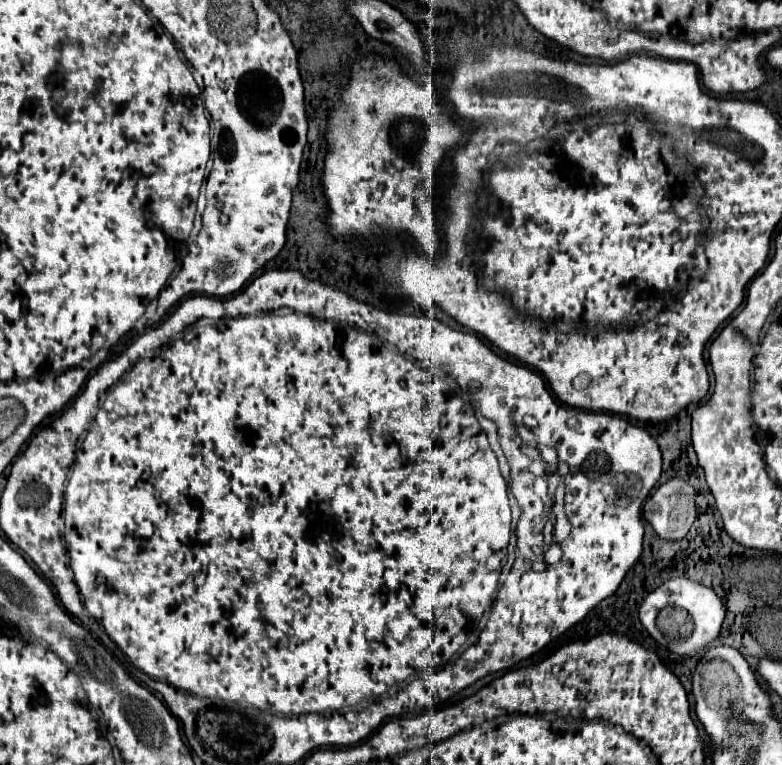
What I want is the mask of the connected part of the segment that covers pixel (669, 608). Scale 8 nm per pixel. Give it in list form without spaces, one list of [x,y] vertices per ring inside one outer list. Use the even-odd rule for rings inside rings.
[[[671,578],[643,600],[639,618],[651,638],[669,652],[679,656],[693,656],[719,636],[725,620],[725,608],[721,598],[711,588],[689,578]]]

